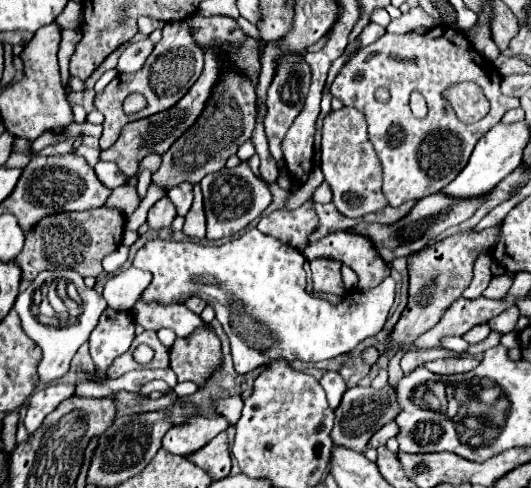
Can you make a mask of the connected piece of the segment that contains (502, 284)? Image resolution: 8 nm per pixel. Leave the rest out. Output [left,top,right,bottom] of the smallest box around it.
[484,272,512,300]

